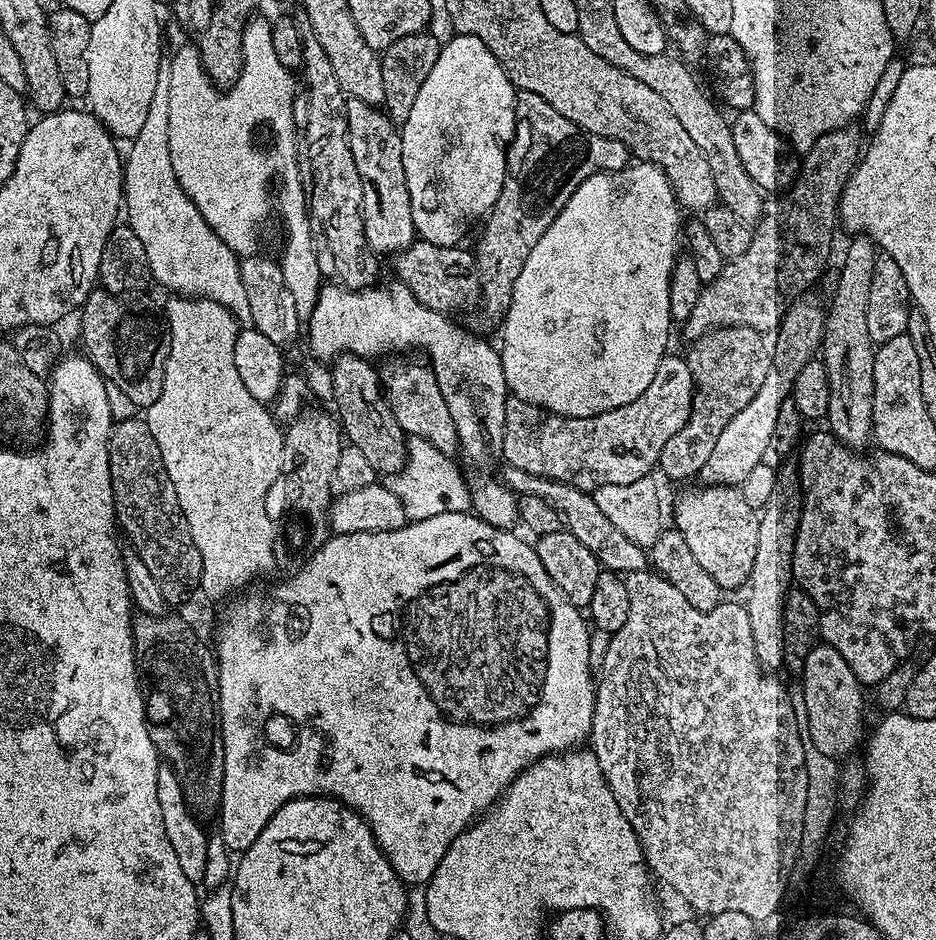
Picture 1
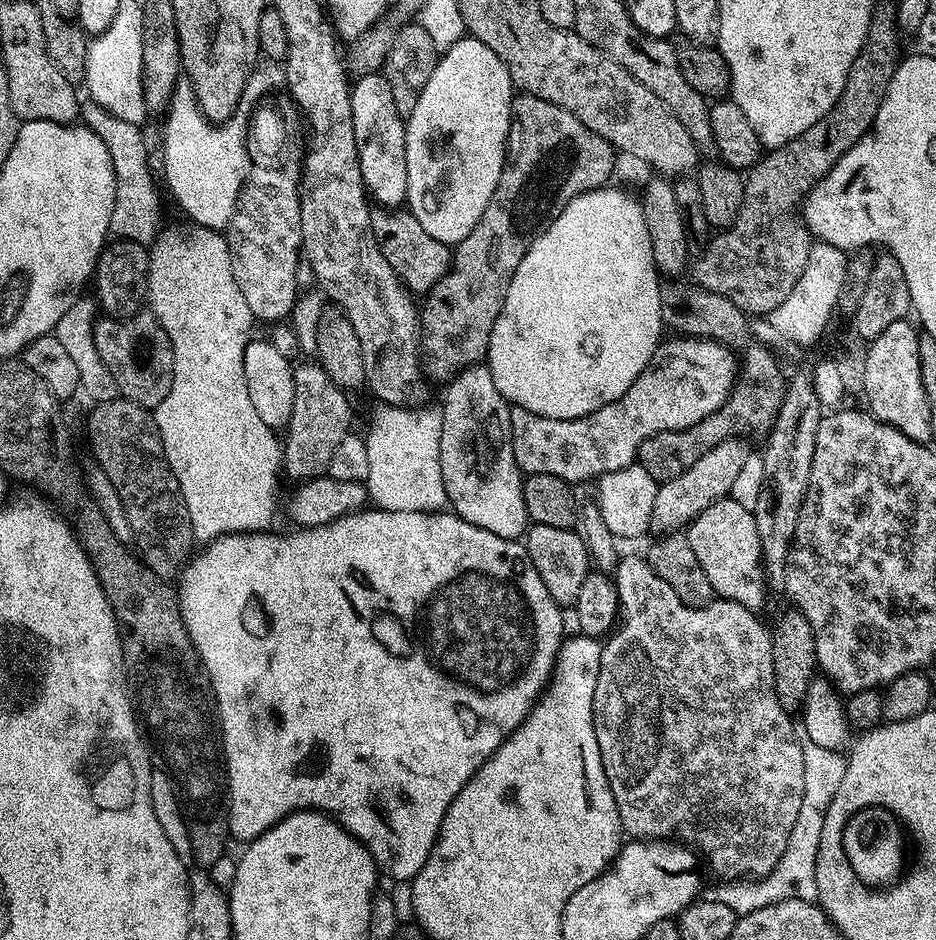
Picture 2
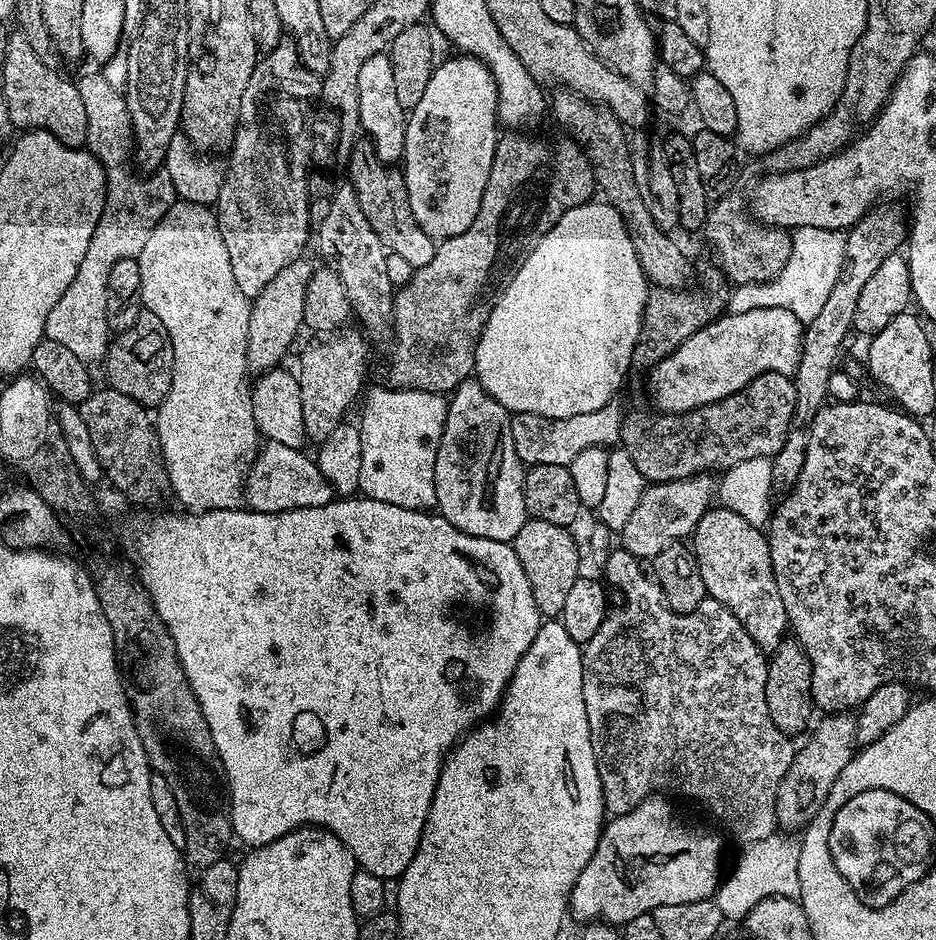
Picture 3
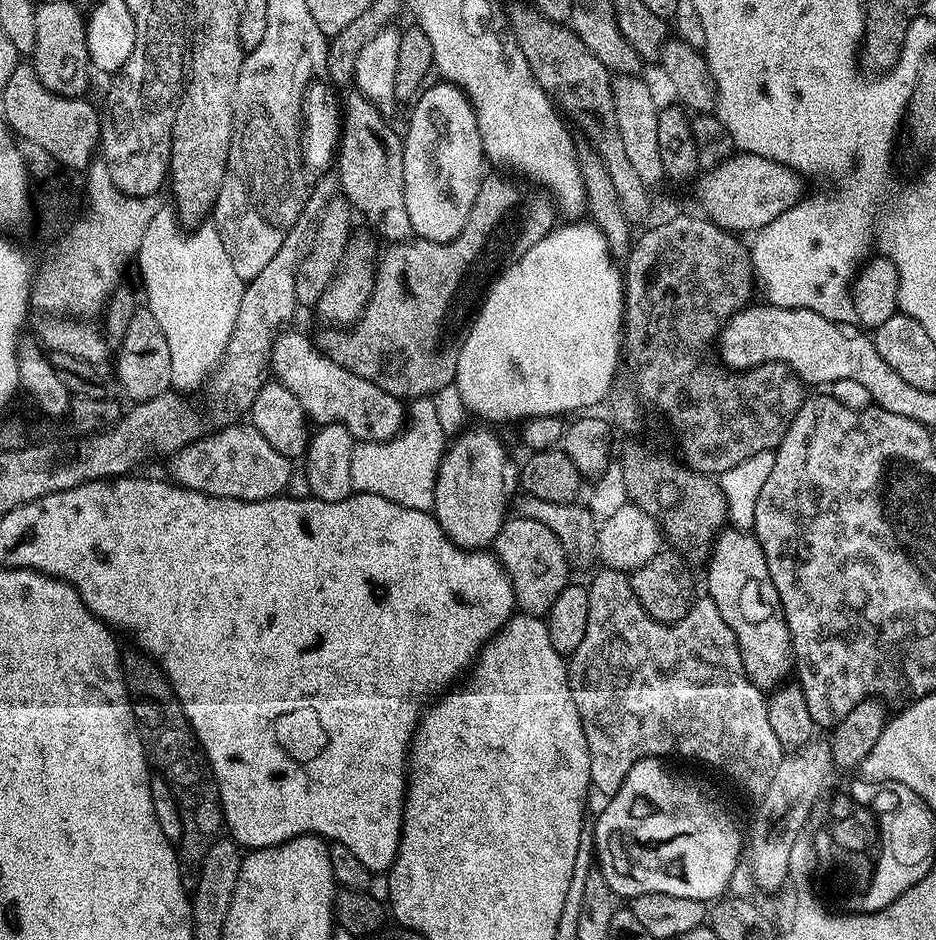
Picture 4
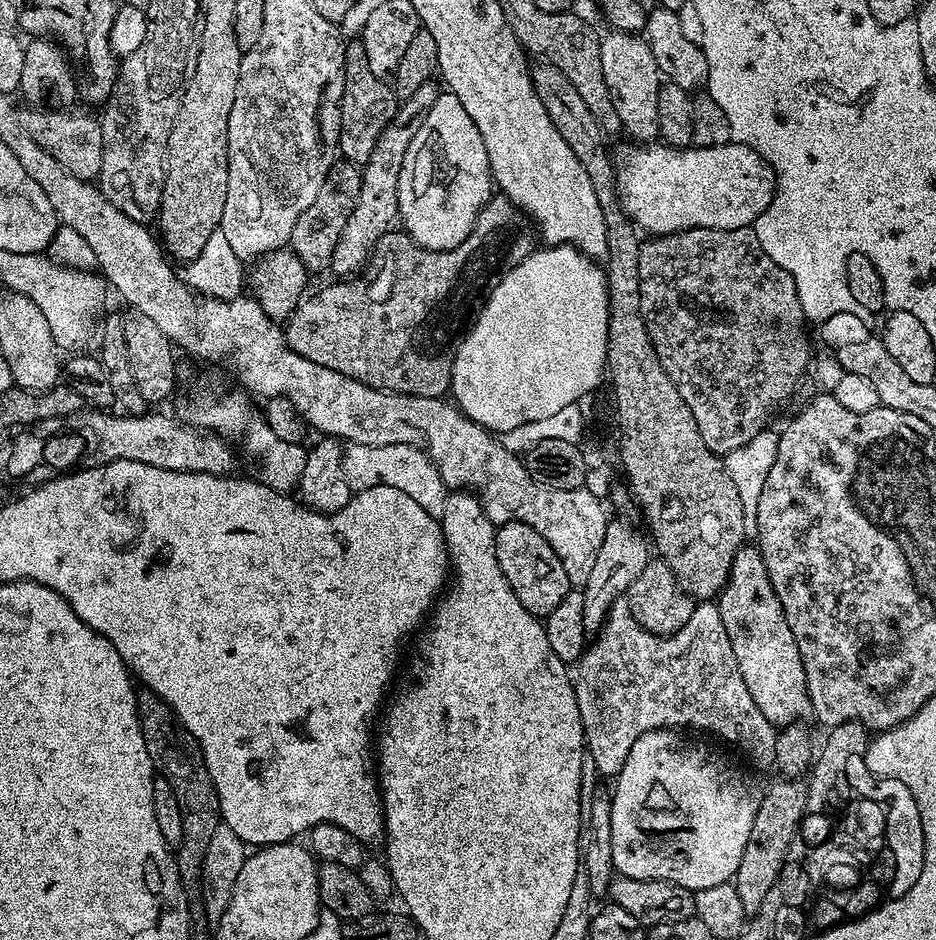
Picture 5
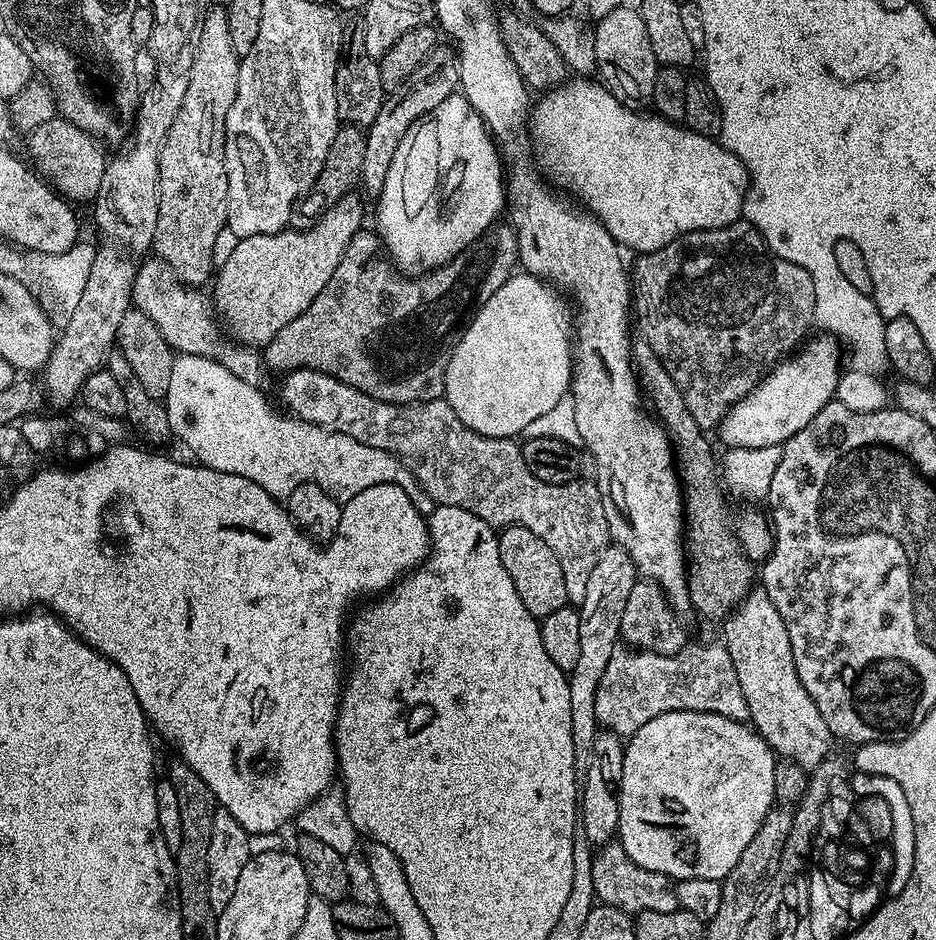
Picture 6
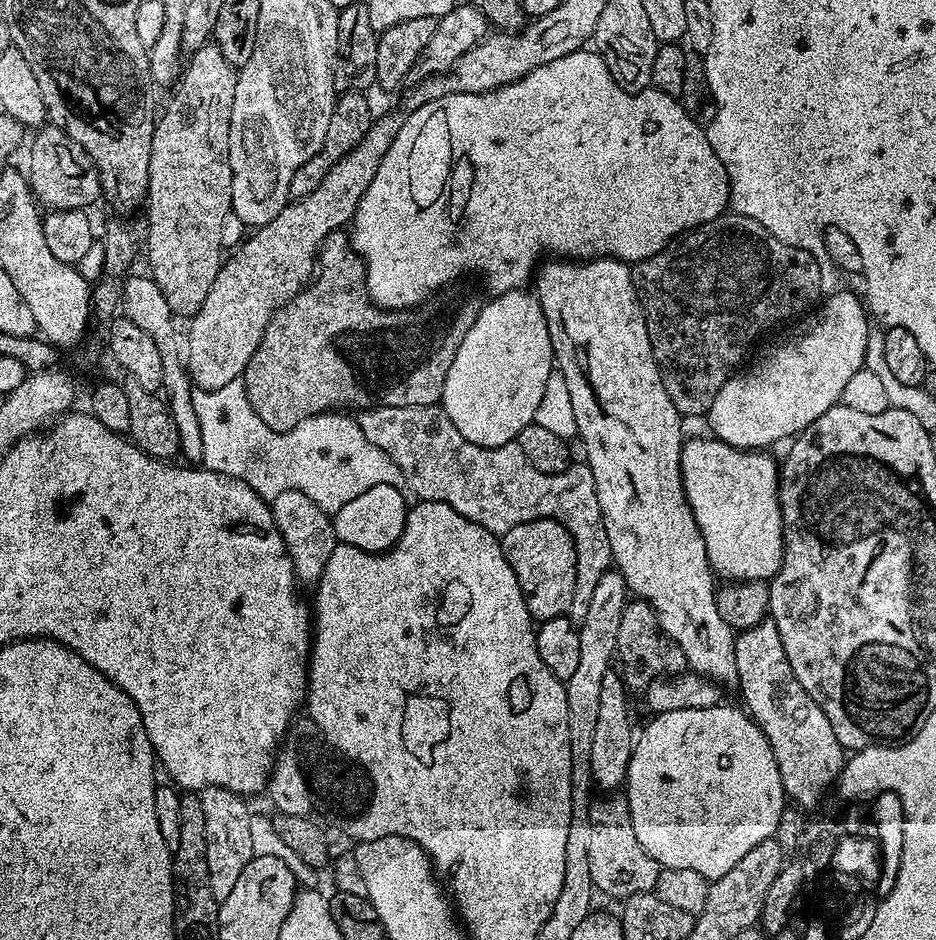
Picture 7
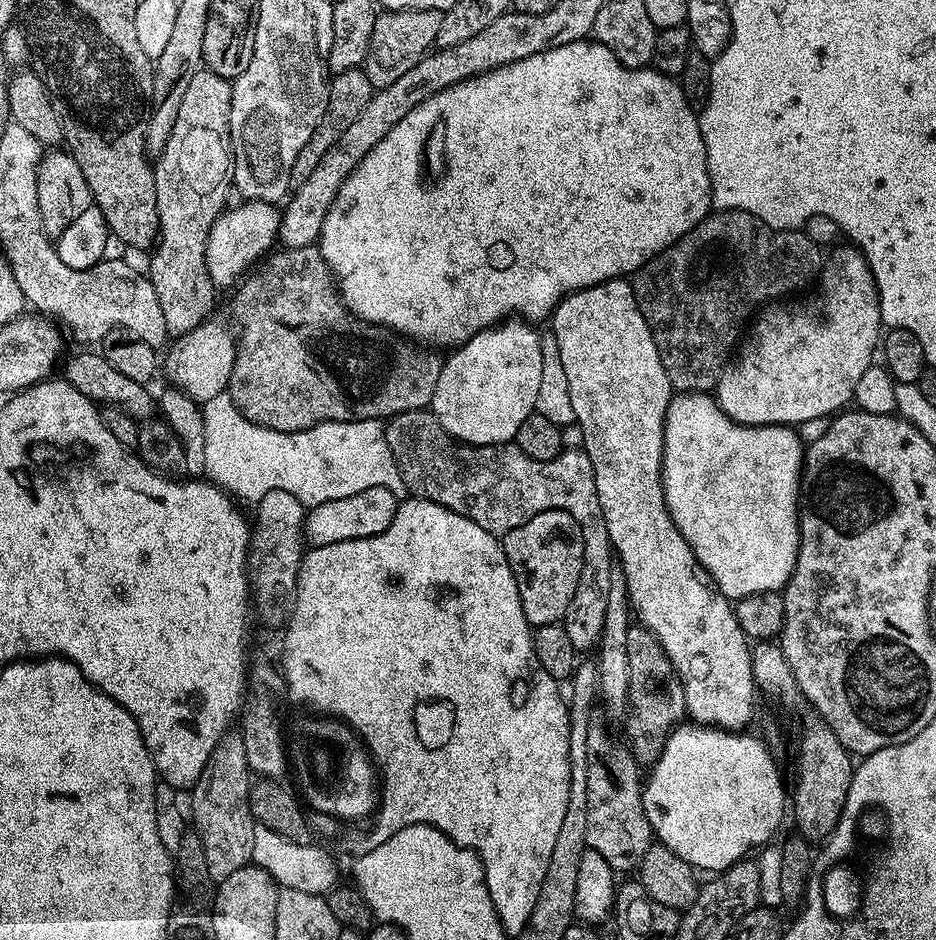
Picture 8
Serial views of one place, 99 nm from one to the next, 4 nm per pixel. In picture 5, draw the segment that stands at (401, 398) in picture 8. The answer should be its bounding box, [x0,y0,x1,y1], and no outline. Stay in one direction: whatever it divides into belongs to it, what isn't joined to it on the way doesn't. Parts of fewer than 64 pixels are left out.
[284,194,534,398]

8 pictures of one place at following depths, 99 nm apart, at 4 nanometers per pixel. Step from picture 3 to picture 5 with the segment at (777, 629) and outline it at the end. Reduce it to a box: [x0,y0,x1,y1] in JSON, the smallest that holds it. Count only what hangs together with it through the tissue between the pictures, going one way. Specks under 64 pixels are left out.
[718,546,812,726]

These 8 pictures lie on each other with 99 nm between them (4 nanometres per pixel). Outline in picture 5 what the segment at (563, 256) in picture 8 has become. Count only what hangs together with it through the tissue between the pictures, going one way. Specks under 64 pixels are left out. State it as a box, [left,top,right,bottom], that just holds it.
[398,90,776,252]

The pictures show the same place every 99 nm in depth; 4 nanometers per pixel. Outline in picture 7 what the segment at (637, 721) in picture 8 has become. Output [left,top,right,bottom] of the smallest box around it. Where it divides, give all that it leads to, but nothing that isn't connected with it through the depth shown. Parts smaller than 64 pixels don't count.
[615,598,688,689]

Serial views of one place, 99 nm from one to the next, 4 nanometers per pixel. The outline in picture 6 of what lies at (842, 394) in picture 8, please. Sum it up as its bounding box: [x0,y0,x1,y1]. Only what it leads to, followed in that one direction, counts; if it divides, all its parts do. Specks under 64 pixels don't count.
[718,334,842,448]

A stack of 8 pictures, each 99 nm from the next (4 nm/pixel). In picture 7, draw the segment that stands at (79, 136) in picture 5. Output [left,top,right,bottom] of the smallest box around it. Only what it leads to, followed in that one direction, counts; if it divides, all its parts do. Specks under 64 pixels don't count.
[26,126,101,212]

